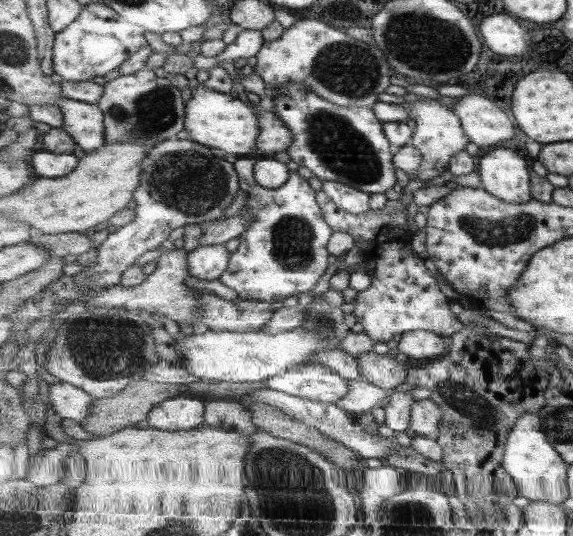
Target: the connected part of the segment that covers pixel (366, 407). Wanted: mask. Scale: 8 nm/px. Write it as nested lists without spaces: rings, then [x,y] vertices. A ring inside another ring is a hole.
[[[365,379],[348,380],[348,385],[350,385],[348,396],[338,402],[337,406],[355,417],[362,412],[372,412],[372,408],[379,407],[381,401],[386,398],[384,389],[368,383]]]

